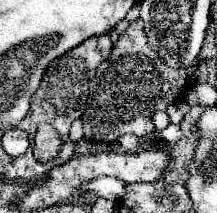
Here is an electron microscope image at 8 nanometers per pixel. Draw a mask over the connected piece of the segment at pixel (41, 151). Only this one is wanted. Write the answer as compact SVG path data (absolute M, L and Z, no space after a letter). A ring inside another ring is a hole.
M39 124L37 134L35 134L35 142L33 142L33 154L39 162L53 160L59 154L61 144L63 142L51 124Z

